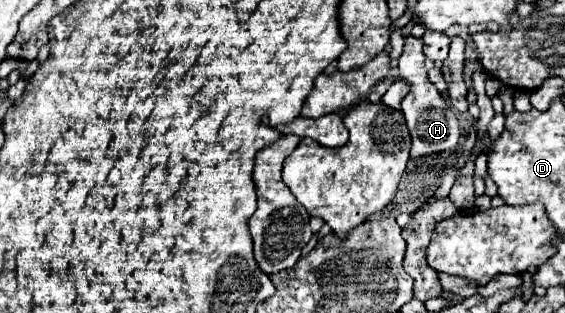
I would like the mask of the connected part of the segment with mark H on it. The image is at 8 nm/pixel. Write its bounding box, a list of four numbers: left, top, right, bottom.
[398,35,460,159]

